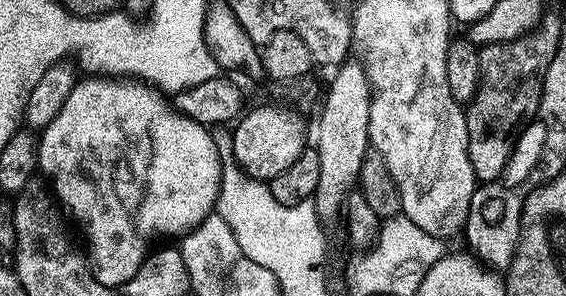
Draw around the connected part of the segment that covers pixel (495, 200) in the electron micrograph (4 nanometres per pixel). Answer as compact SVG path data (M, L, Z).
M482 184L475 189L470 198L470 209L466 212L464 231L469 253L494 272L505 272L510 269L514 253L522 231L523 191L513 190L510 186Z

